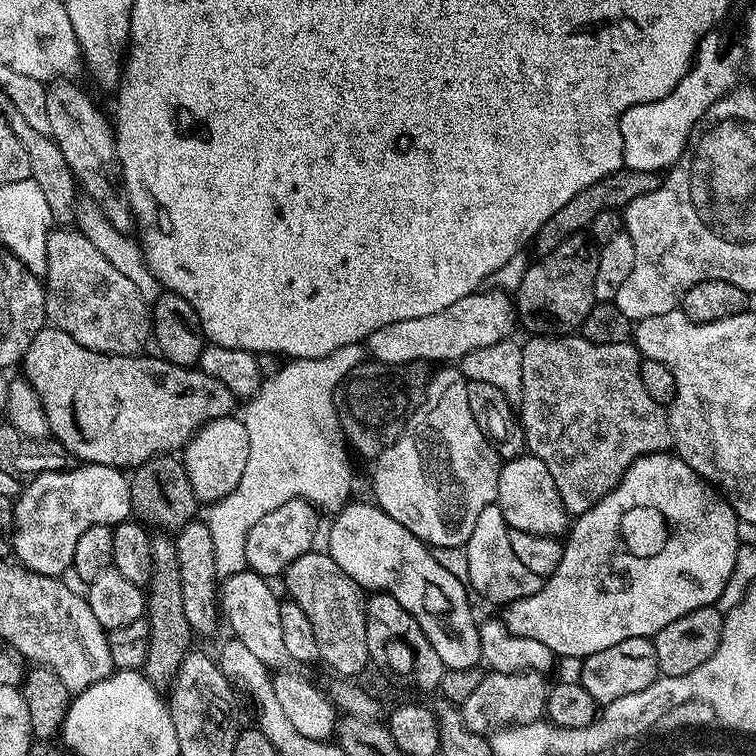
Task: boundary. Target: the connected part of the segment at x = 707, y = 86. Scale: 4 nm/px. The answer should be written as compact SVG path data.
M709 34L700 41L692 68L674 86L666 98L635 104L626 110L620 119L624 168L634 172L663 173L679 160L688 139L692 137L696 123L706 114L714 102L727 96L737 87L736 68L724 57L724 48L716 34Z

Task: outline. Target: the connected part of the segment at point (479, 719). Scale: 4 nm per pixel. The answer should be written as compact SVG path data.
M489 671L481 678L481 684L474 687L470 696L463 704L459 705L462 718L466 722L469 732L479 732L481 734L491 733L497 728L505 727L509 724L529 724L531 720L539 720L545 715L544 707L548 697L549 681L538 672L493 672Z

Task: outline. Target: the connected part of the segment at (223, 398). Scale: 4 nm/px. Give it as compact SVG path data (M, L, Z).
M51 326L38 330L24 355L22 376L38 390L38 398L42 398L51 439L57 440L77 461L134 470L150 458L183 449L208 421L233 415L237 397L218 378L210 378L210 374L196 366L183 368L159 354L148 355L112 356L74 342L66 330Z

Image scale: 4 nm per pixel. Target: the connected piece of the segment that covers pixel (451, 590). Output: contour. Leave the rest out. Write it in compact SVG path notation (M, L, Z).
M349 502L331 519L326 552L354 582L369 593L389 592L398 598L422 626L445 669L464 670L481 663L480 625L468 605L469 589L434 558L429 545L410 534L402 522L394 522L375 502Z

